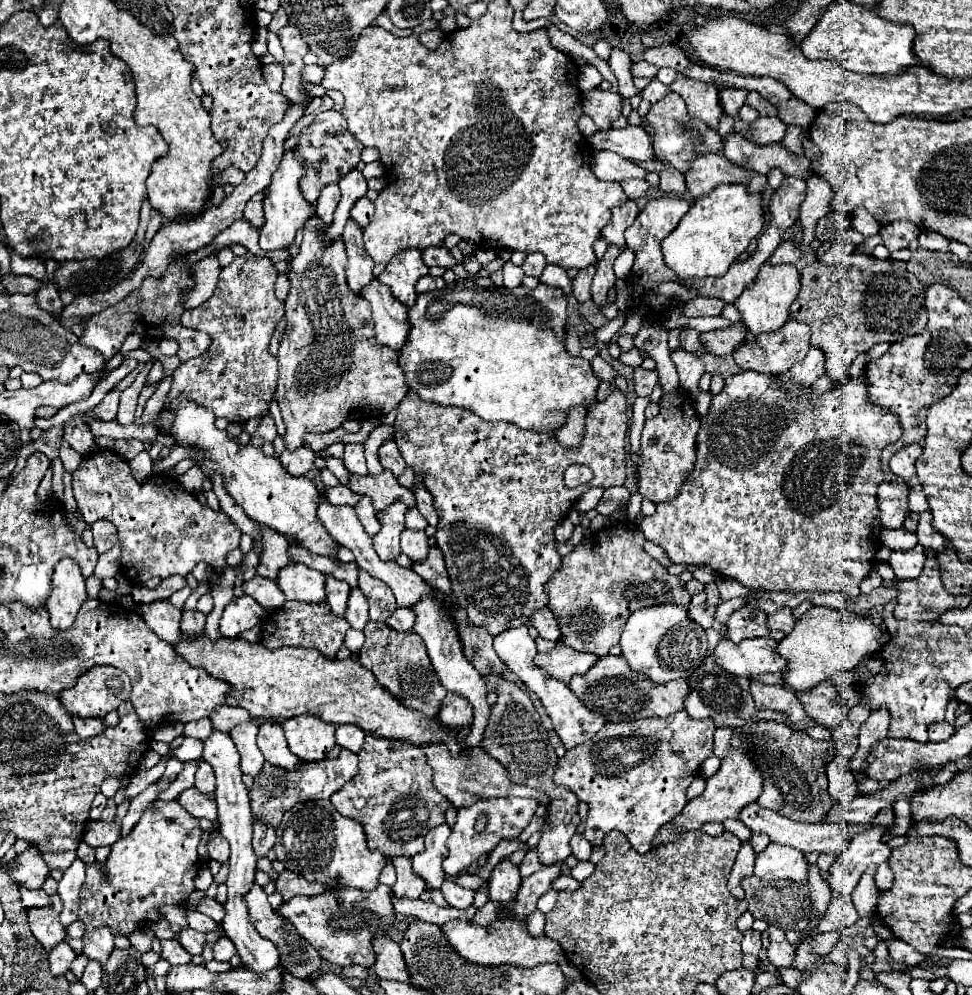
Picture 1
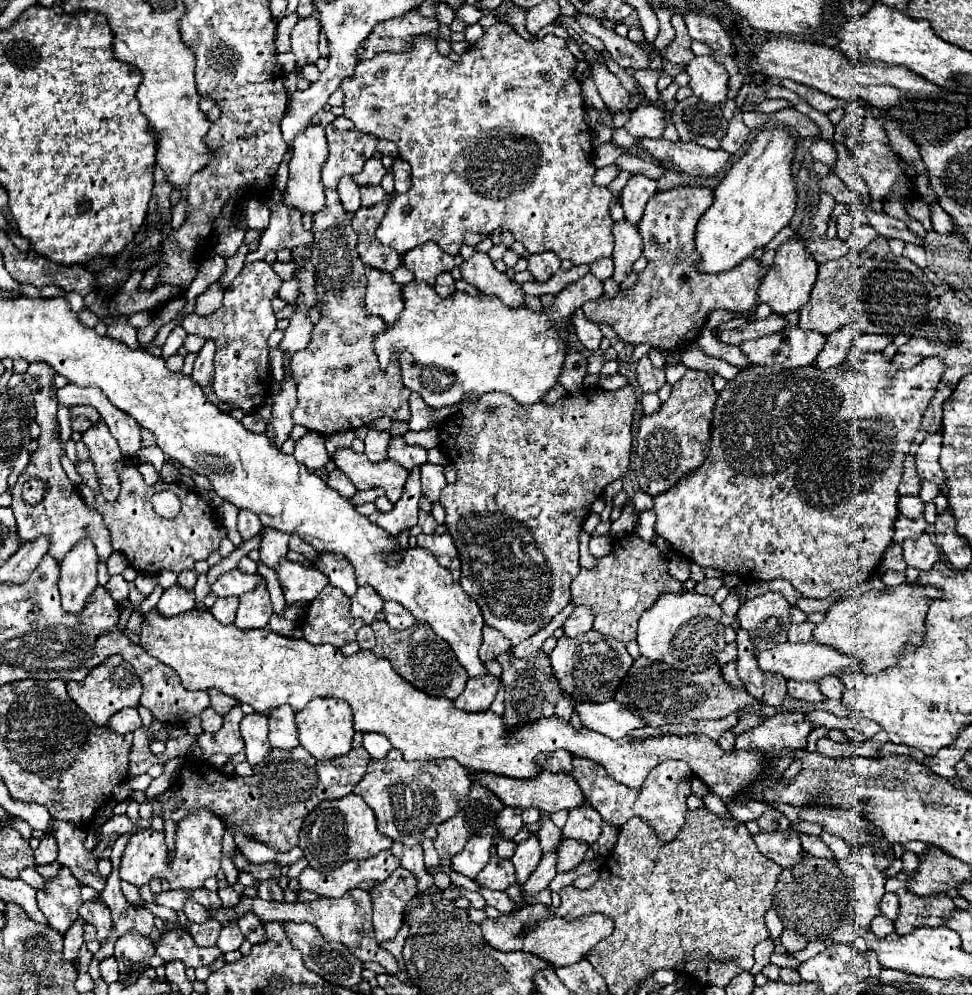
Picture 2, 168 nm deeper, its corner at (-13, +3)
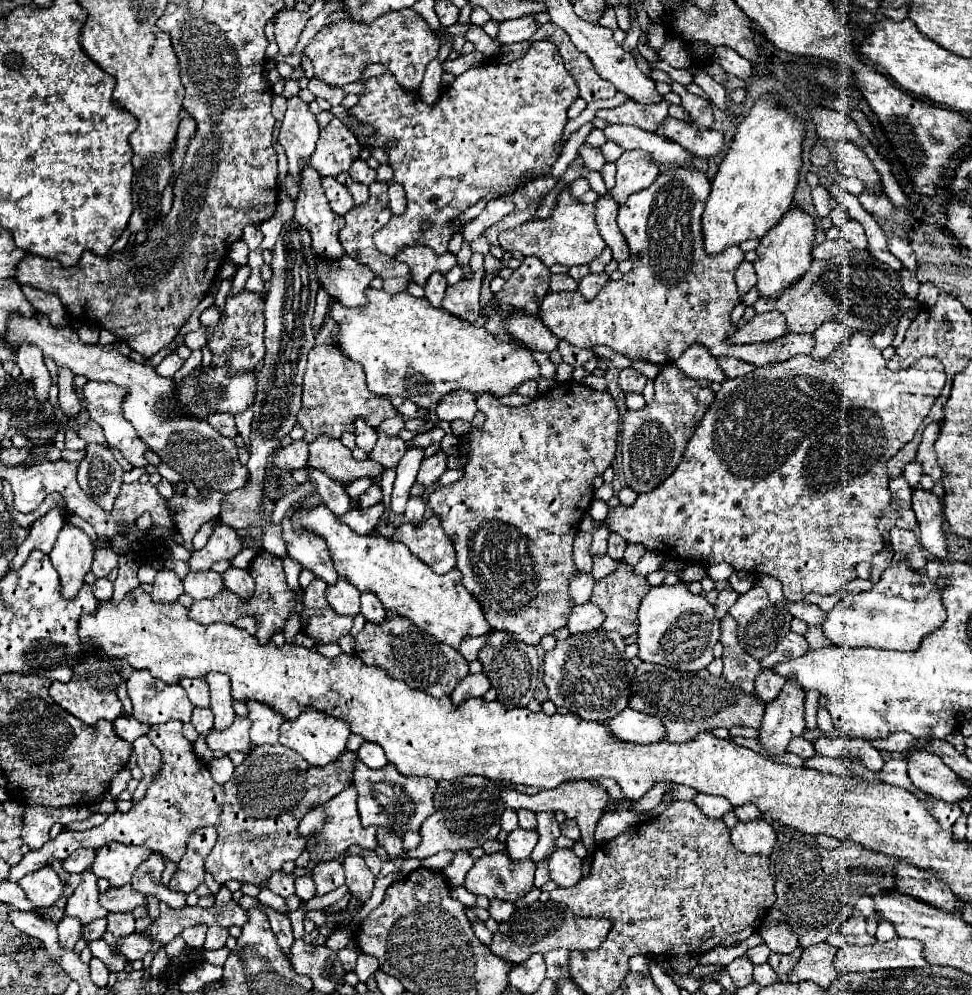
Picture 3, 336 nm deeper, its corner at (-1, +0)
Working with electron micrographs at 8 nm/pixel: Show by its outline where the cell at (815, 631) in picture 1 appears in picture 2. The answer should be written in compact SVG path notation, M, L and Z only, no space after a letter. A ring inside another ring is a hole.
M903 582L883 590L869 590L859 598L839 600L813 630L813 640L835 650L863 660L863 672L873 674L893 666L901 654L917 648L925 636L925 616L931 600L943 598L943 592L933 586Z

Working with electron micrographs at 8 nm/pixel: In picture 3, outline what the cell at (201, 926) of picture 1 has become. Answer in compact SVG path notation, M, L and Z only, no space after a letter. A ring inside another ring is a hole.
M153 853L143 865L139 865L139 869L133 873L133 879L131 879L131 885L145 893L145 895L153 895L157 897L159 901L167 903L171 909L183 909L187 905L185 901L185 893L179 893L179 891L171 891L167 889L163 883L161 883L161 873L165 869L165 863L161 861L159 853Z

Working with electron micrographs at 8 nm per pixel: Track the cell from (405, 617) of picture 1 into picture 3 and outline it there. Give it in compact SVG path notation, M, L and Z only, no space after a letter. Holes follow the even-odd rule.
M375 593L361 595L361 613L371 623L383 623L383 619L385 619L385 609L379 603L379 597Z

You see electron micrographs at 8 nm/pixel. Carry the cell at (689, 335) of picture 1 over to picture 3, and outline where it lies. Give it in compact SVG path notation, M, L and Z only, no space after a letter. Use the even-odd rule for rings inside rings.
M719 357L717 359L721 371L727 375L727 377L743 377L747 373L751 373L755 367L741 361L741 359L735 359L735 357Z

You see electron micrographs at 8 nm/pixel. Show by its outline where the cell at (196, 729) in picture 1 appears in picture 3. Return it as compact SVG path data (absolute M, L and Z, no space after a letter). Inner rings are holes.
M195 707L193 709L193 719L191 719L193 727L197 729L199 735L207 733L211 727L213 727L213 713L209 709L201 709L201 707Z

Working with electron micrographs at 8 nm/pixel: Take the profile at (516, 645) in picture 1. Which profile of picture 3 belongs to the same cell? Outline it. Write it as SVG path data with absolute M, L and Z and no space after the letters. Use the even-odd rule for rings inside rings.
M629 707L603 725L611 731L613 737L621 739L623 743L655 743L663 739L663 725L659 717Z

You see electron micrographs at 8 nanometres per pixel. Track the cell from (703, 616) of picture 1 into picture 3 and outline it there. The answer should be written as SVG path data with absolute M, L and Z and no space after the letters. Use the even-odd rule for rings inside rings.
M733 589L721 591L719 597L717 597L717 603L715 603L715 617L717 617L717 619L723 619L723 617L727 615L729 607L737 601L737 597L739 597L739 593L733 591Z

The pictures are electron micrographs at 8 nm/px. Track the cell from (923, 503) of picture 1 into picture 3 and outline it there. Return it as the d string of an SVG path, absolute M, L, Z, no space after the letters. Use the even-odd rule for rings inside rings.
M911 461L911 463L907 463L907 467L905 467L905 471L903 471L903 477L907 479L907 483L911 485L911 487L917 487L919 485L919 479L921 479L921 465L917 463L917 461Z

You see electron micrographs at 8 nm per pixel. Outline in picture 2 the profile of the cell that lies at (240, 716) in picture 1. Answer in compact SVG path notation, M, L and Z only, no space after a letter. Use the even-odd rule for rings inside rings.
M217 688L207 690L207 694L209 694L209 698L211 698L211 708L213 708L217 714L221 714L221 716L223 716L225 712L229 712L229 710L237 704L235 698L231 698L231 696L219 692Z

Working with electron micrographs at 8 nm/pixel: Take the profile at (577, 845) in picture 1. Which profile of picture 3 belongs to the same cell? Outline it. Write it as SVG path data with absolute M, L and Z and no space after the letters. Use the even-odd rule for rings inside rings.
M565 819L565 821L563 821L563 825L561 825L561 835L569 837L569 839L573 839L573 841L579 841L579 839L581 839L579 827L577 827L577 823L575 823L573 819Z

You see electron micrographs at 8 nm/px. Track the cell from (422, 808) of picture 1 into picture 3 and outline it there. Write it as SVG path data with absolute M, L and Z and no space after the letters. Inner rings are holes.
M355 763L353 785L359 793L359 815L363 827L387 827L393 835L403 837L405 833L417 833L421 823L435 811L433 795L439 781L427 777L399 775L395 765L387 763L381 769L369 769L365 763Z

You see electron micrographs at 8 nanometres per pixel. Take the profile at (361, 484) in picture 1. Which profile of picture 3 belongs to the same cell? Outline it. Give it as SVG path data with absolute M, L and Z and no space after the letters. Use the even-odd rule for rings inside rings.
M325 435L309 443L309 467L323 471L341 485L347 485L361 477L379 479L383 473L383 467L379 463L371 459L355 461L351 451L339 439Z

